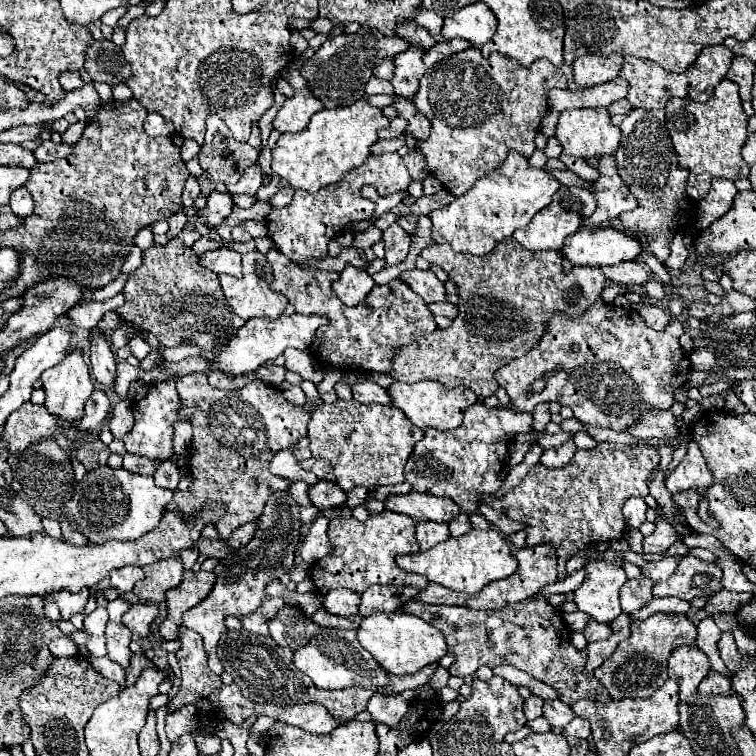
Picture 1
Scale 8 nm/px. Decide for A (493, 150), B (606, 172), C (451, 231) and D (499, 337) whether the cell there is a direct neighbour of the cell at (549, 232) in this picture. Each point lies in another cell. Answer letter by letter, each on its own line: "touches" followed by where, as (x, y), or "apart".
A: apart
B: touches (595, 200)
C: touches (538, 211)
D: touches (534, 250)

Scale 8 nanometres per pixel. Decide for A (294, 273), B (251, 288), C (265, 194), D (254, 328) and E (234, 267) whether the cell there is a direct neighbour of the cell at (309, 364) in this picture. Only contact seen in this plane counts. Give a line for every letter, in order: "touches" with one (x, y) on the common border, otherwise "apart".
A: touches (315, 360)
B: apart
C: apart
D: touches (294, 348)
E: apart

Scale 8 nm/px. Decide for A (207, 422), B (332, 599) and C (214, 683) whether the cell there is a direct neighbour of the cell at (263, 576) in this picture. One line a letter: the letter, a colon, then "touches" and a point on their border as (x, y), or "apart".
A: touches (268, 499)
B: apart
C: touches (203, 647)

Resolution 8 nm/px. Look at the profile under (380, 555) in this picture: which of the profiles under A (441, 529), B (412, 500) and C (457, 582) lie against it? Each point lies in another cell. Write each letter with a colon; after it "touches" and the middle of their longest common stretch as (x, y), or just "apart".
A: touches (415, 536)
B: touches (402, 514)
C: touches (415, 573)

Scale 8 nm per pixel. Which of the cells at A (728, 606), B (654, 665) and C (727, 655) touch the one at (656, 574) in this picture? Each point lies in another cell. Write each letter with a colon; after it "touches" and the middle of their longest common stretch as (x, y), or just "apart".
A: apart
B: apart
C: apart

